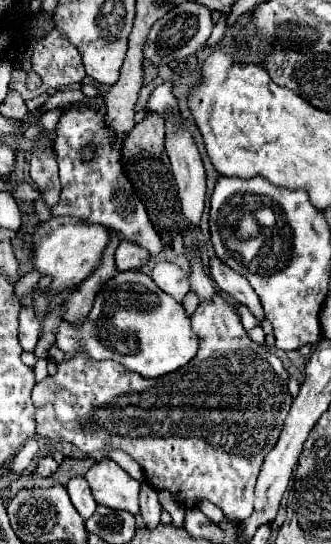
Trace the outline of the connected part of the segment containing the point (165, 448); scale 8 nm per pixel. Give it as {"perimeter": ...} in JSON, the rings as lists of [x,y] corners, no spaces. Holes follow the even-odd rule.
{"perimeter":[[[217,292],[213,298],[203,300],[193,312],[191,324],[201,338],[197,356],[179,372],[155,380],[141,378],[119,362],[93,362],[85,350],[71,360],[59,362],[57,374],[35,384],[31,392],[37,408],[37,436],[69,442],[87,454],[119,448],[141,464],[149,484],[157,490],[169,490],[177,504],[197,506],[197,502],[209,500],[223,510],[227,520],[245,520],[253,512],[253,490],[261,460],[271,450],[273,442],[277,442],[293,402],[287,390],[289,374],[269,348],[257,346],[247,336],[237,308],[223,298],[223,294]],[[263,428],[267,428],[267,432],[271,430],[265,442],[257,438]]]}

